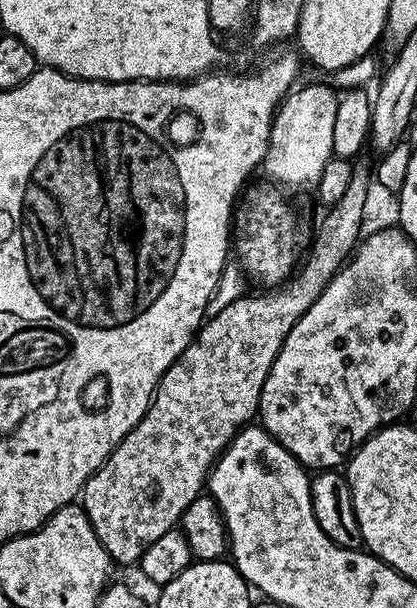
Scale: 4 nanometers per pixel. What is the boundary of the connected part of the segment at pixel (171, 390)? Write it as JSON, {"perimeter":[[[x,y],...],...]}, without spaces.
{"perimeter":[[[360,161],[353,166],[353,178],[343,199],[332,205],[326,212],[329,214],[322,219],[313,237],[313,246],[305,257],[305,266],[297,274],[294,272],[283,287],[274,291],[261,291],[265,293],[258,297],[239,297],[219,314],[208,318],[183,355],[179,355],[179,359],[175,359],[175,363],[171,363],[171,367],[162,375],[157,392],[153,395],[153,403],[143,419],[139,419],[135,428],[115,447],[113,454],[90,475],[79,501],[99,543],[103,543],[116,564],[117,561],[121,565],[140,562],[143,551],[147,551],[147,547],[151,547],[159,535],[180,522],[183,511],[187,511],[196,497],[202,496],[214,460],[220,457],[238,429],[245,428],[258,416],[263,383],[291,327],[305,314],[307,307],[319,299],[327,283],[350,260],[353,250],[362,240],[360,219],[371,182],[371,165],[369,167],[367,162]]]}

